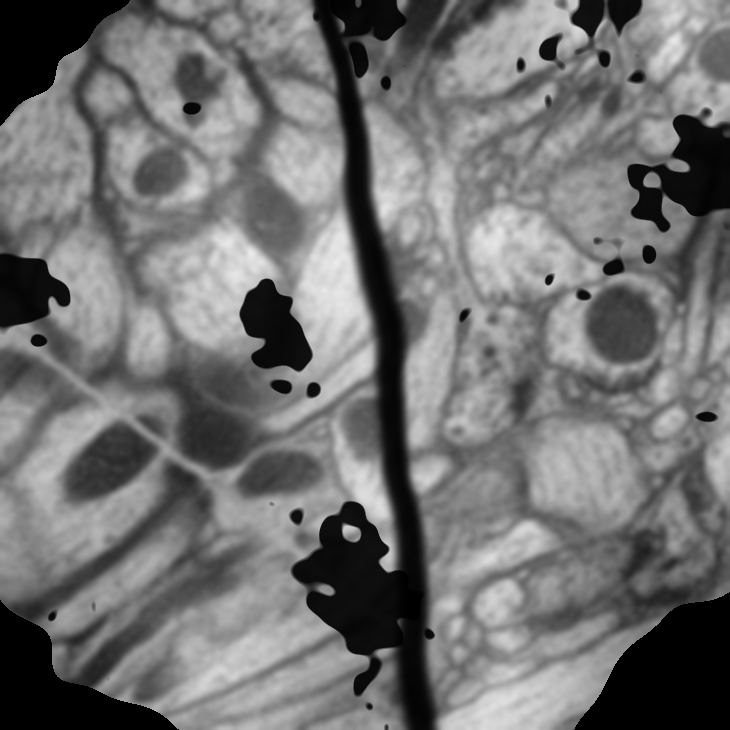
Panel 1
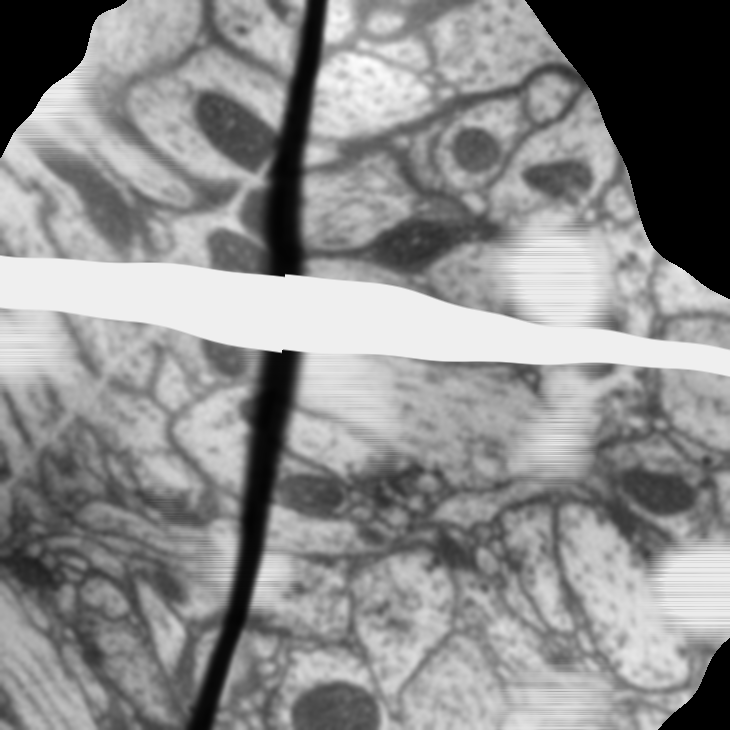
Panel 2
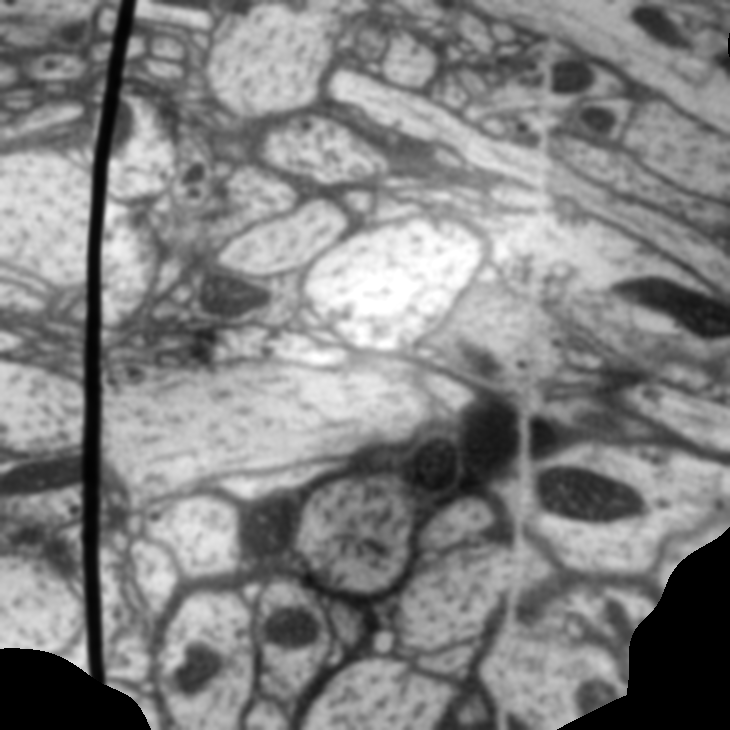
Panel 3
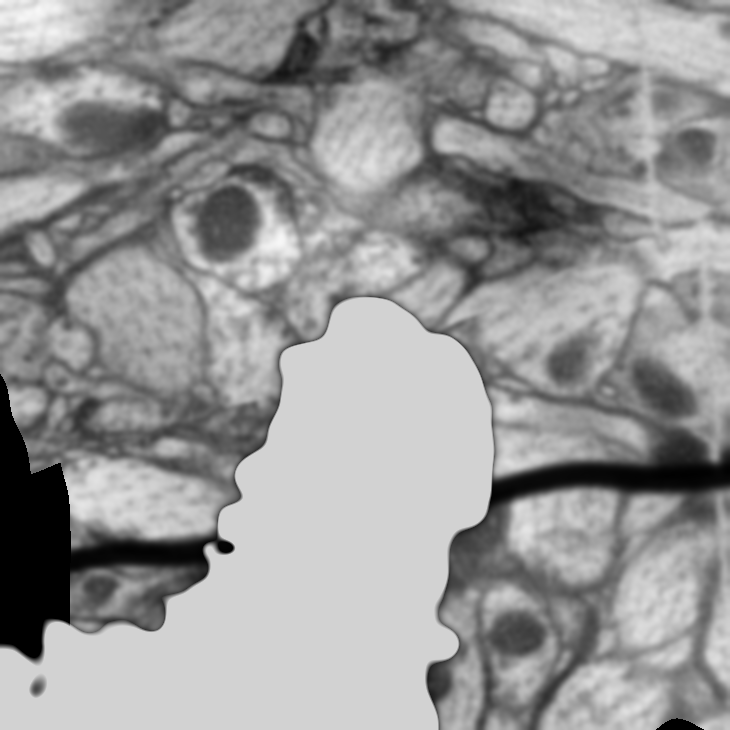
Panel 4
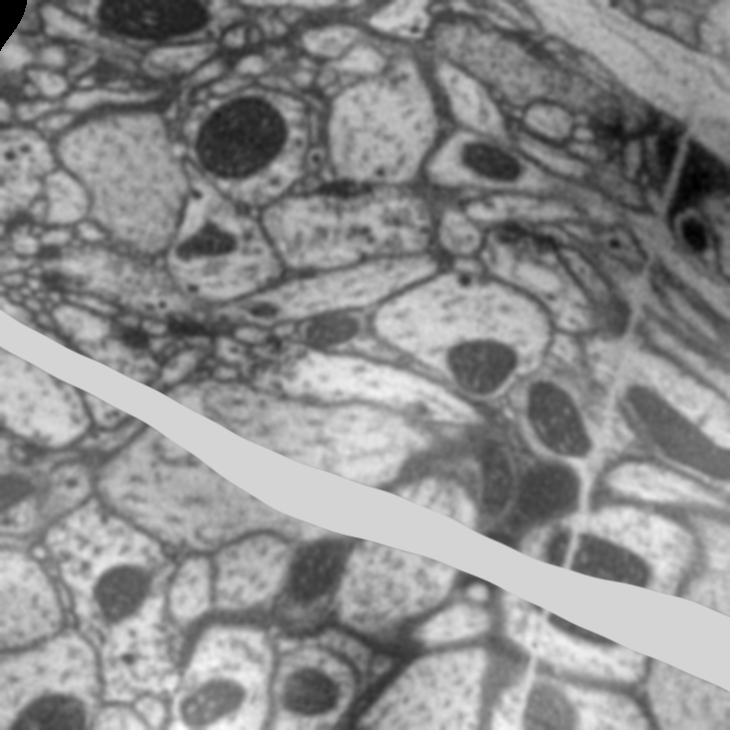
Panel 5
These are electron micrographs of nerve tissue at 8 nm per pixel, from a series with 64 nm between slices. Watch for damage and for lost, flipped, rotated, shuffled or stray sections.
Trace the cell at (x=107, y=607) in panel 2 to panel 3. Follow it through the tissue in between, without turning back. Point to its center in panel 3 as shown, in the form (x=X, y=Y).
(x=410, y=63)

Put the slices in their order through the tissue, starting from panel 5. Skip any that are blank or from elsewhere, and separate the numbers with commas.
5, 2, 1, 4, 3

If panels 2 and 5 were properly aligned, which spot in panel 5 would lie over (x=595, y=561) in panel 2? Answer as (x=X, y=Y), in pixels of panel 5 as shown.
(x=46, y=403)

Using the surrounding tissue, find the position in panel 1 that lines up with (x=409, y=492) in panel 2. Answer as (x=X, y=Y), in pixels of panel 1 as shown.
(x=414, y=239)

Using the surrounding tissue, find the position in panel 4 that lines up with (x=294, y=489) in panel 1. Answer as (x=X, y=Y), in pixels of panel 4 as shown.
(x=665, y=364)

